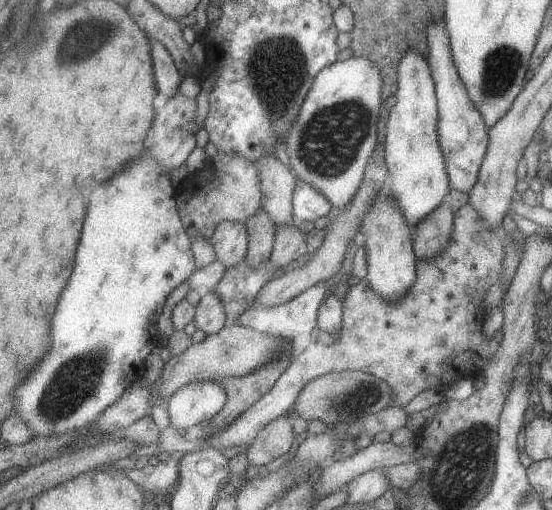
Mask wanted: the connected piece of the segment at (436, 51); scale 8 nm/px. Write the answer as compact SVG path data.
M444 18L431 22L431 40L429 40L429 52L427 53L430 68L435 68L435 80L439 80L439 108L443 108L443 112L438 112L439 144L446 158L451 188L470 194L477 183L480 167L488 150L489 130L483 116L475 108L475 104L471 103L467 88L455 67L444 23Z

